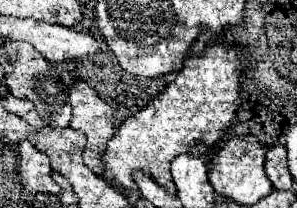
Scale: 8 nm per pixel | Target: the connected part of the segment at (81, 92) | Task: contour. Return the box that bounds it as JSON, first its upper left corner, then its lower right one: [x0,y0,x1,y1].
[68,80,114,176]

